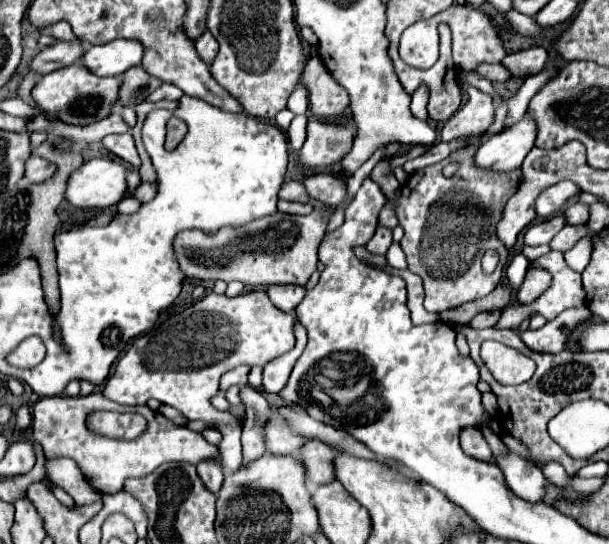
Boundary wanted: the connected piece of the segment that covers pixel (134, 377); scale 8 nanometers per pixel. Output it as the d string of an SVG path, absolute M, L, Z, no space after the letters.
M247 291L237 297L209 293L187 311L173 315L159 329L153 329L147 335L137 337L131 343L129 351L117 361L115 373L107 379L103 395L121 405L145 405L149 399L157 399L181 411L181 415L185 415L185 419L189 421L203 421L203 423L217 425L215 429L221 433L221 441L217 449L219 449L223 473L231 475L241 465L241 427L237 427L237 419L231 413L221 413L215 407L211 407L209 397L219 393L219 379L229 369L245 363L263 367L271 359L291 351L295 347L293 325L295 325L295 315L277 309L265 291Z

